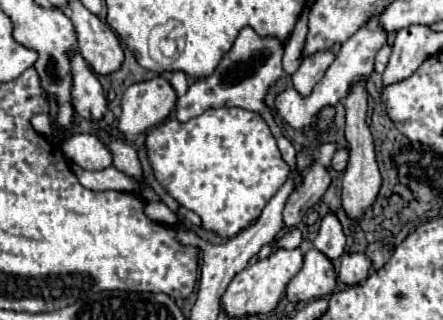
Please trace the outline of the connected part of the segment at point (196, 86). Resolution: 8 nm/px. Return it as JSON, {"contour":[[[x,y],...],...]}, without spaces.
{"contour":[[[245,27],[239,37],[235,39],[231,51],[227,51],[219,63],[219,67],[205,79],[197,79],[183,97],[177,99],[175,105],[175,115],[179,121],[189,121],[191,117],[201,115],[207,109],[213,107],[243,107],[249,111],[259,113],[271,127],[277,145],[281,149],[283,159],[295,169],[295,147],[291,145],[291,141],[287,137],[283,137],[281,129],[277,127],[275,115],[273,111],[265,105],[265,95],[269,91],[271,85],[275,85],[279,81],[279,77],[283,75],[283,67],[281,67],[281,59],[283,59],[283,51],[285,45],[277,39],[277,37],[259,37],[251,27]]]}

